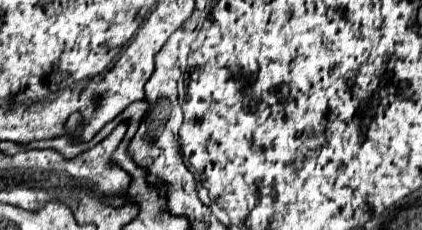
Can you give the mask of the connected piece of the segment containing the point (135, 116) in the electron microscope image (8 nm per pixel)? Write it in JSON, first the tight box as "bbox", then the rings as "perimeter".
{"bbox":[107,100,147,138],"perimeter":[[[139,100],[139,102],[133,102],[127,110],[123,110],[123,114],[119,114],[119,118],[115,118],[115,120],[111,120],[109,124],[107,124],[107,128],[109,130],[113,130],[119,122],[123,122],[123,120],[129,120],[131,124],[129,124],[129,130],[127,130],[127,134],[125,134],[125,138],[129,138],[131,134],[135,134],[137,132],[137,128],[139,128],[139,122],[143,120],[143,114],[147,114],[147,100]]]}

